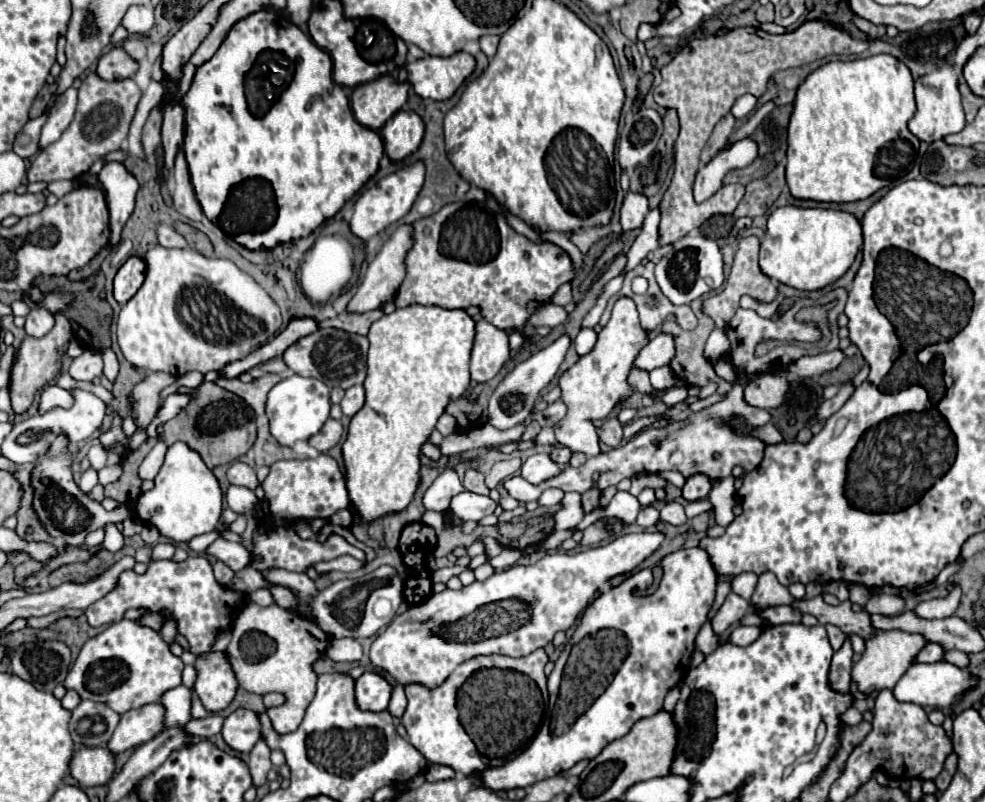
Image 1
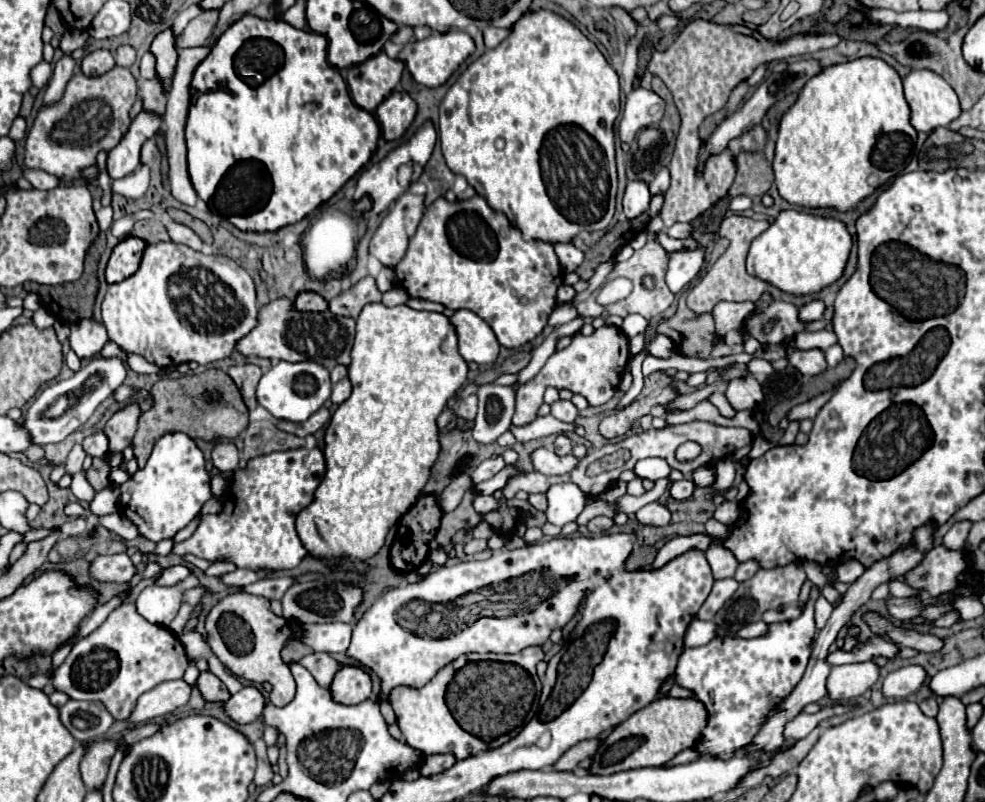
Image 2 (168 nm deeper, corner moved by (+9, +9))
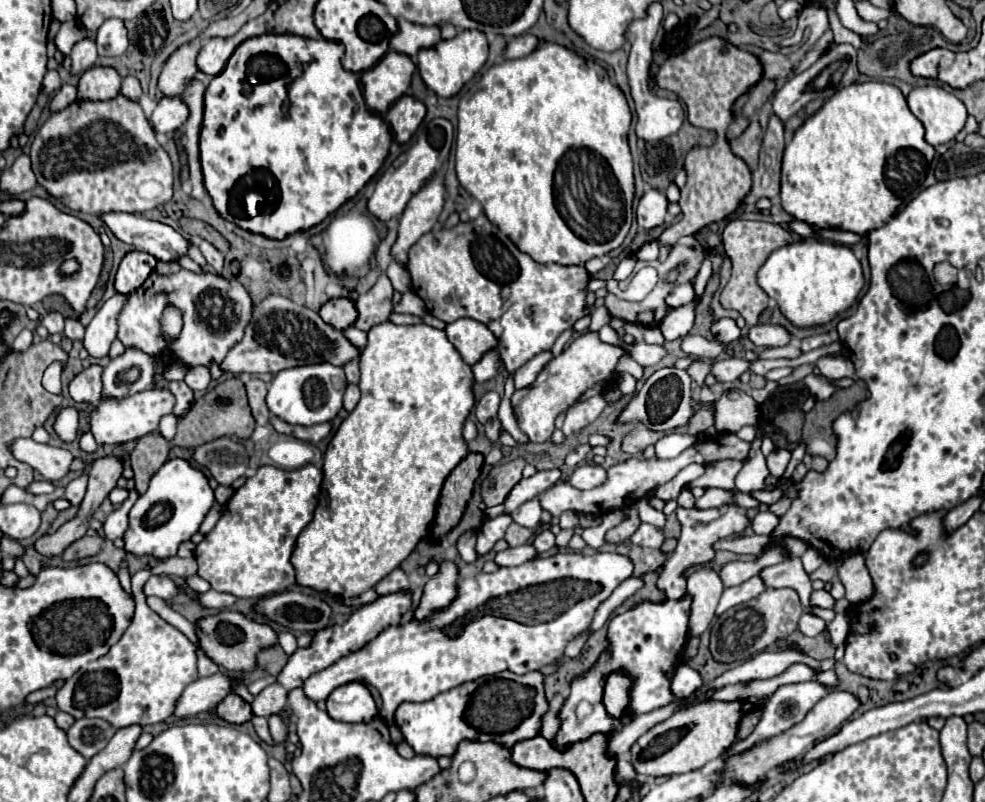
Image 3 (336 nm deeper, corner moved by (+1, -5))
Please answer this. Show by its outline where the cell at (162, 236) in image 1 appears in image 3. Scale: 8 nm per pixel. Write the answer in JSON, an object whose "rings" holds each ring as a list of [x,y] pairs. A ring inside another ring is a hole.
{"rings":[[[197,240],[197,246],[199,246],[201,254],[205,256],[207,264],[211,264],[211,266],[215,268],[215,272],[221,272],[221,266],[223,266],[223,254],[221,254],[215,246],[211,246],[207,240]]]}

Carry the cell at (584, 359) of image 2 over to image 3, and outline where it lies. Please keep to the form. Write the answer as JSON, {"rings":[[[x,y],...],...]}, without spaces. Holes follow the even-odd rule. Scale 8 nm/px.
{"rings":[[[595,332],[579,334],[557,358],[549,360],[539,372],[535,382],[523,390],[515,390],[511,404],[519,428],[529,436],[531,442],[547,442],[555,430],[555,418],[565,412],[585,390],[601,384],[603,390],[609,390],[613,384],[615,368],[625,354],[625,348],[605,344]]]}

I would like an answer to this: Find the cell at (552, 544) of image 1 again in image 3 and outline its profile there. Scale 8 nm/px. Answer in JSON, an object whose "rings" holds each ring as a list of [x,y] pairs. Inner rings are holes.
{"rings":[[[721,460],[706,467],[703,476],[689,482],[691,488],[703,486],[703,488],[717,487],[725,490],[734,490],[735,477],[743,467],[743,462],[738,460]]]}

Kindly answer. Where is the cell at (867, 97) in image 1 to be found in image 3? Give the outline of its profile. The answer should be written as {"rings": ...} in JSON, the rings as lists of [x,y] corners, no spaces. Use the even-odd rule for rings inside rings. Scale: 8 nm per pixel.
{"rings":[[[855,82],[831,96],[803,126],[783,154],[781,172],[781,204],[795,220],[815,224],[817,228],[847,230],[865,234],[887,224],[893,212],[915,198],[929,172],[935,156],[931,144],[923,138],[923,124],[911,114],[901,90],[887,82]]]}

